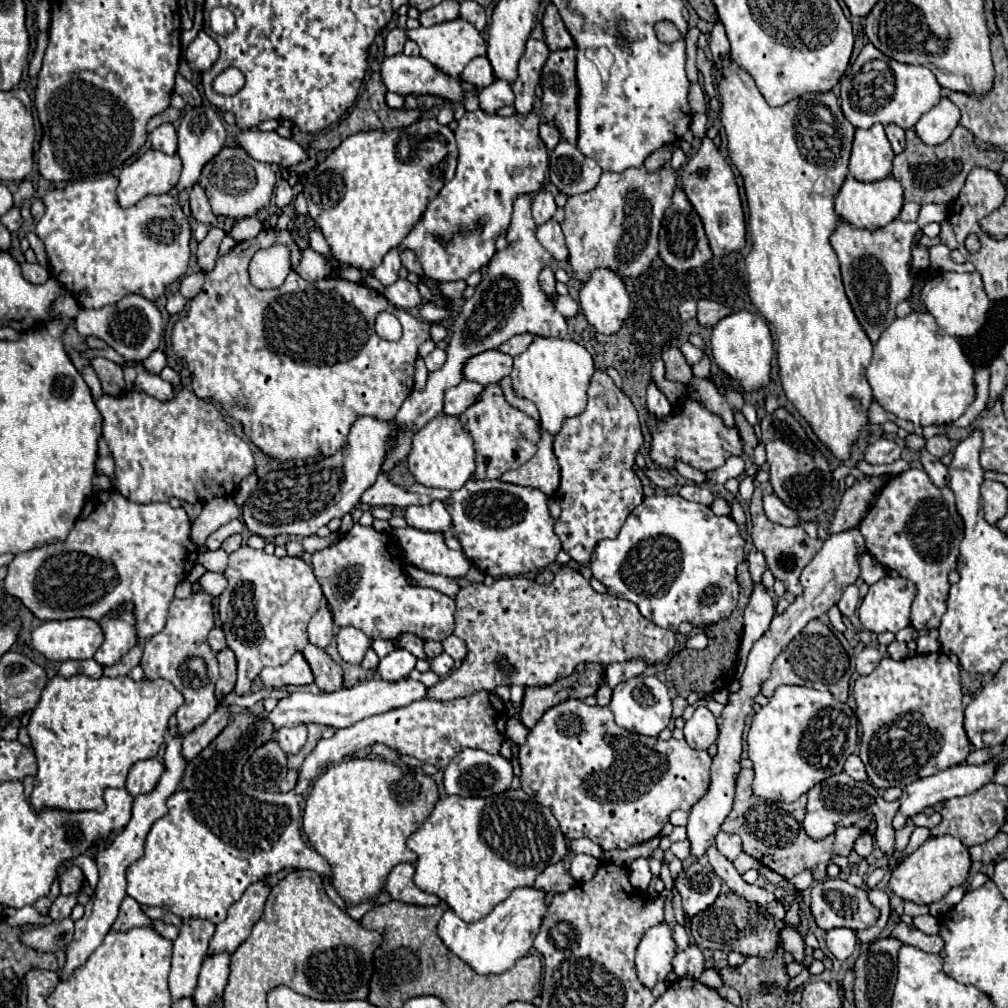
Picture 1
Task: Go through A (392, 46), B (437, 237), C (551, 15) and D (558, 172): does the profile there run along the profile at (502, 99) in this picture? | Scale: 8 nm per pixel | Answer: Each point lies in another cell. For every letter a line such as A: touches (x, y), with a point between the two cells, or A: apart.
A: apart
B: touches (487, 113)
C: apart
D: apart

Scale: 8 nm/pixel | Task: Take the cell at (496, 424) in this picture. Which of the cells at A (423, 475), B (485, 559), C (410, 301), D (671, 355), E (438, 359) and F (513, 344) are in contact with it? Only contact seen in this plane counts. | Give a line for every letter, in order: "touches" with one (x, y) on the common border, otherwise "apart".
A: touches (472, 442)
B: touches (486, 479)
C: apart
D: apart
E: apart
F: apart

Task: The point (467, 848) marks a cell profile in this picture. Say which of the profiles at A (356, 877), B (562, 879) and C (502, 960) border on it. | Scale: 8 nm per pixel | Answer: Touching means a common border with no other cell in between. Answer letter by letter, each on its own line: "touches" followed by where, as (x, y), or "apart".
A: touches (417, 830)
B: touches (545, 868)
C: touches (490, 911)

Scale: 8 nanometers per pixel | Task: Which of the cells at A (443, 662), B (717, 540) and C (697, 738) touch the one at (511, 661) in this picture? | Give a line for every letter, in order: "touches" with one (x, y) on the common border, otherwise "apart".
A: touches (448, 673)
B: touches (641, 612)
C: apart

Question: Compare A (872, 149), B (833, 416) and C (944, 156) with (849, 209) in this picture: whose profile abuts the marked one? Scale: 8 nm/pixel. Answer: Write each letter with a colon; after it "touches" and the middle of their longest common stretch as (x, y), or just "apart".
A: touches (867, 181)
B: touches (835, 198)
C: touches (900, 186)

